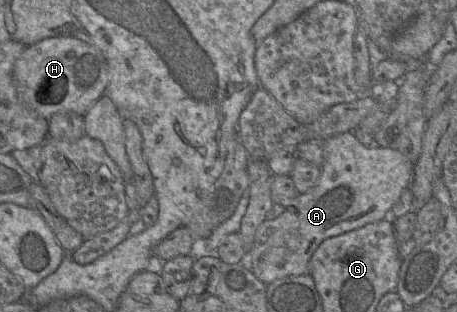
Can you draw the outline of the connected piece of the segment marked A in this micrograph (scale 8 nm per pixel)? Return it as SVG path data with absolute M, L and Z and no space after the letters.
M353 131L336 135L321 143L324 160L318 184L311 191L288 201L288 206L279 217L265 220L256 232L253 247L246 254L243 265L266 285L284 277L309 274L310 259L324 240L390 218L392 207L412 182L415 164L398 150L378 145L364 146Z

